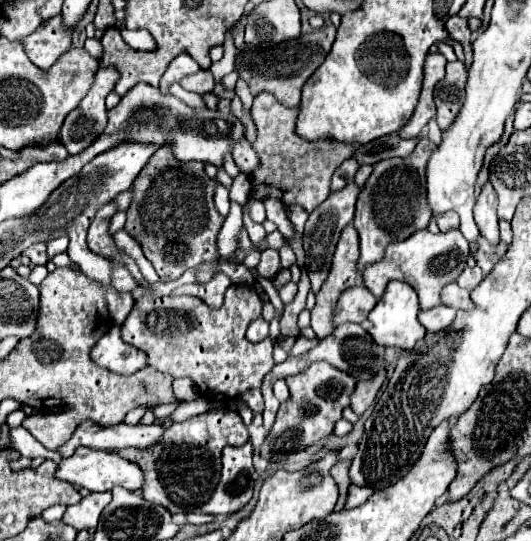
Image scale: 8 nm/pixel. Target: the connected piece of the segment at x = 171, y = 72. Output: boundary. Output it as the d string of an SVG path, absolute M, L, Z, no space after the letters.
M181 52L179 56L175 56L175 58L171 60L171 64L167 66L165 74L161 76L159 90L167 96L167 94L169 94L169 86L171 86L173 82L181 82L185 76L195 74L195 72L199 72L199 70L201 70L199 64L197 64L187 52Z

